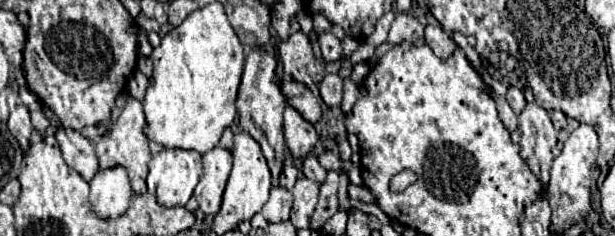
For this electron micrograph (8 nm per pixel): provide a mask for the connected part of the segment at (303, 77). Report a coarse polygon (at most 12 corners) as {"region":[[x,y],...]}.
{"region":[[303,31],[289,35],[279,49],[283,71],[305,85],[315,83],[307,65],[315,61]]}

